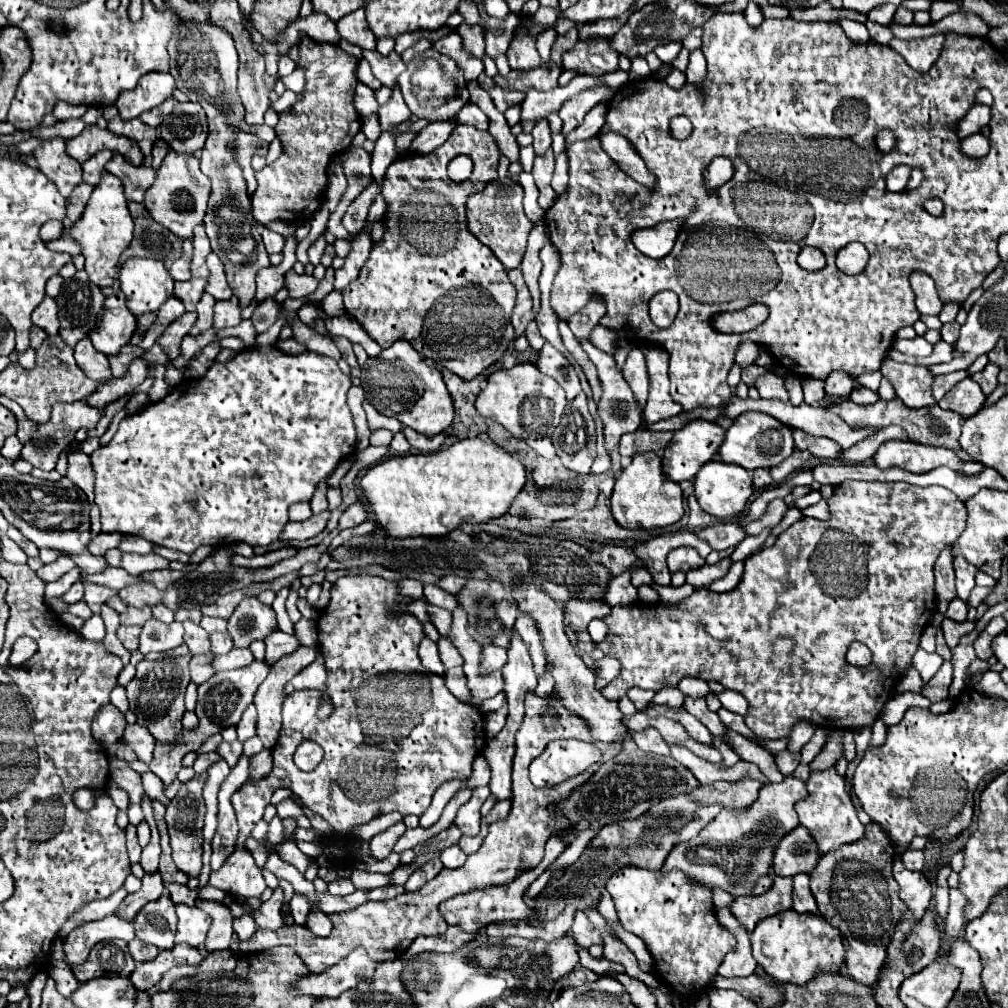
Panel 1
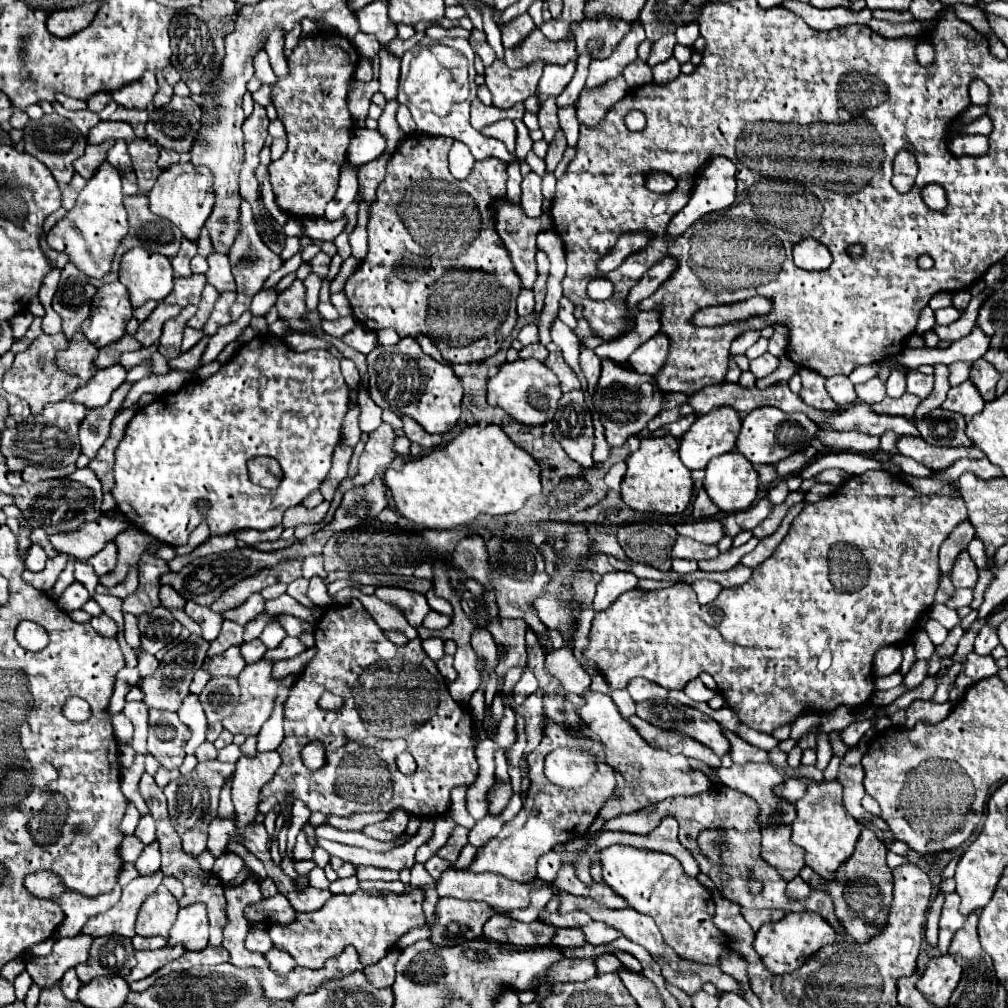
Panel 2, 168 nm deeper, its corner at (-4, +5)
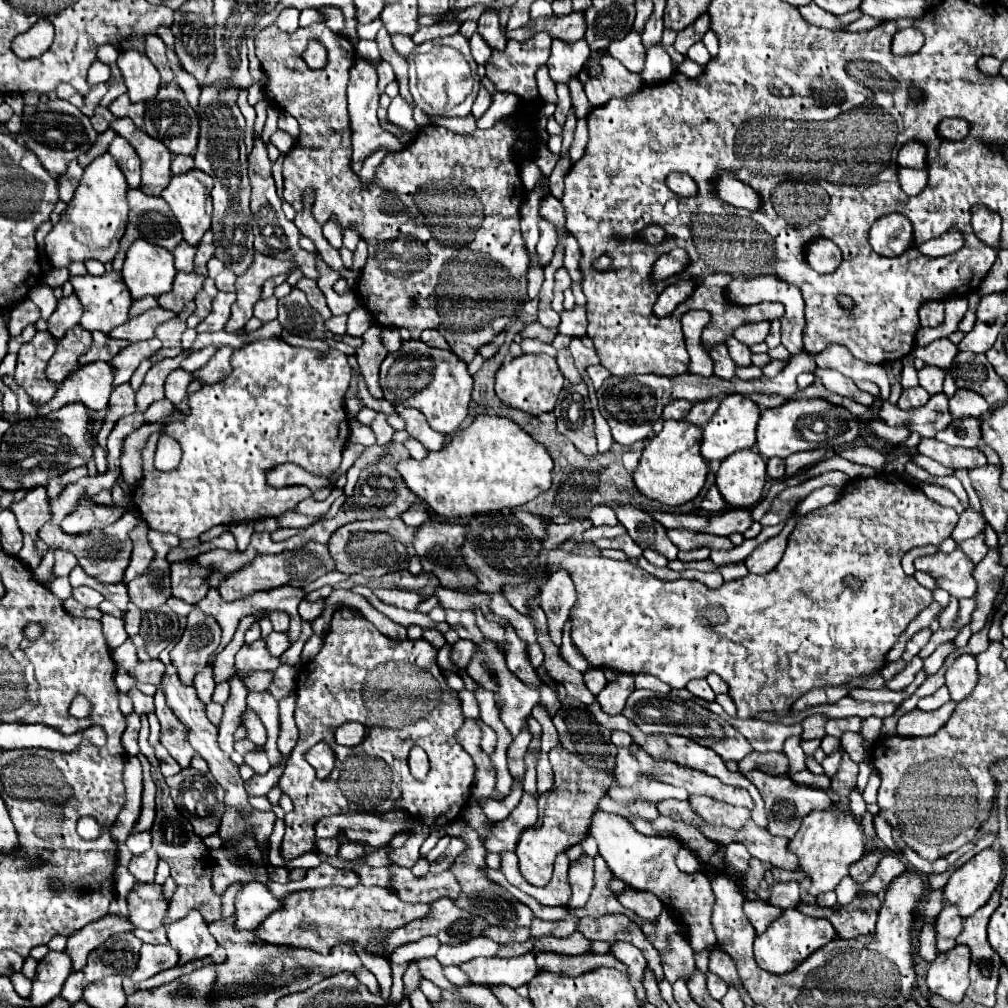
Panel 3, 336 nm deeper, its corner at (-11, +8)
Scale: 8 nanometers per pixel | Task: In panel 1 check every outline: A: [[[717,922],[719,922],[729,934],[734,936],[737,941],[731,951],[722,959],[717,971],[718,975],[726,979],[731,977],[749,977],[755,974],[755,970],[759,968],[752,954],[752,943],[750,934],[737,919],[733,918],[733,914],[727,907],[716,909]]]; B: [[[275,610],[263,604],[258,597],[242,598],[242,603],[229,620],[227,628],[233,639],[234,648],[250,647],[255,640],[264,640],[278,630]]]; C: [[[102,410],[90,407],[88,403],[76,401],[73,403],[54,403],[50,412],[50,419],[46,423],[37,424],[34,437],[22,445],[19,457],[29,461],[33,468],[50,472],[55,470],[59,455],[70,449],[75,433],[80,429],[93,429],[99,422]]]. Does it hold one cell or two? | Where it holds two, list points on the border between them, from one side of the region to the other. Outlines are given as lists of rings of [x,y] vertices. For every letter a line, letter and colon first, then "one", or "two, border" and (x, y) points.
A: one
B: one
C: one

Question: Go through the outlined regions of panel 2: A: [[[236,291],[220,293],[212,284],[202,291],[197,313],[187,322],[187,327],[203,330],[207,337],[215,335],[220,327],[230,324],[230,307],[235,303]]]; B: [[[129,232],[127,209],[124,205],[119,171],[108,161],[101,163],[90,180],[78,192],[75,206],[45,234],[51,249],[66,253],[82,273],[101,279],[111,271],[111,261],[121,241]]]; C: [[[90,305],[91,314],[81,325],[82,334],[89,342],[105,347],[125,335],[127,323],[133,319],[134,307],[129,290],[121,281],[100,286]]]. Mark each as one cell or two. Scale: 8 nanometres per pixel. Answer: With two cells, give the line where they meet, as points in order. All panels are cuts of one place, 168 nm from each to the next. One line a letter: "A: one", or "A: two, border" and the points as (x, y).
A: two, border (220, 293), (211, 311), (202, 329)
B: one
C: one

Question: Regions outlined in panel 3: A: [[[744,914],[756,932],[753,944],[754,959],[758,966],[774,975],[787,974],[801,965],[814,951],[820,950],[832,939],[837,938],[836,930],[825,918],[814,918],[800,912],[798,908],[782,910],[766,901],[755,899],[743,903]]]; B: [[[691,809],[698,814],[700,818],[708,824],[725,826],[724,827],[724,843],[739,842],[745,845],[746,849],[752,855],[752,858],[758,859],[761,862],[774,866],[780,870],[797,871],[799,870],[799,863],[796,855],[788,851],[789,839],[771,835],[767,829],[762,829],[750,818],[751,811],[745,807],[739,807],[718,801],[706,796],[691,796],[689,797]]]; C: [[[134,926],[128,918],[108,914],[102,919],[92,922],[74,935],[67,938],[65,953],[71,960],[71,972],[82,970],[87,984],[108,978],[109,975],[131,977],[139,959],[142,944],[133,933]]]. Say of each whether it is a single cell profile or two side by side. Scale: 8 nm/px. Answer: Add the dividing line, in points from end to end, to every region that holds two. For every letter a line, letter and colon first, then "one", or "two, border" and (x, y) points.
A: two, border (783, 910), (770, 924), (756, 936)
B: two, border (750, 818), (740, 828), (726, 827)
C: two, border (132, 932), (125, 931), (110, 936), (87, 956), (82, 969)

